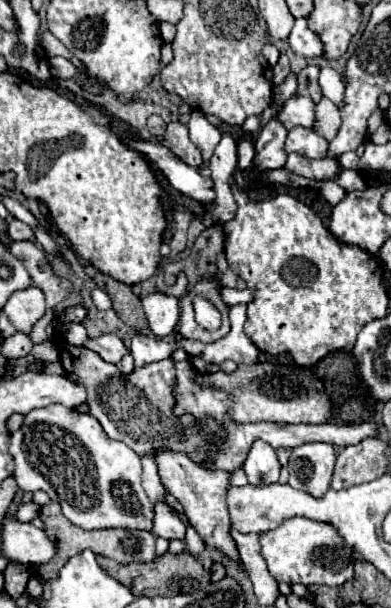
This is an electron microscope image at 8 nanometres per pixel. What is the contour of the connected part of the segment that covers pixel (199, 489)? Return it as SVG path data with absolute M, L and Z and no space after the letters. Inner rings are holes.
M156 450L154 462L158 466L158 474L162 484L170 494L178 498L178 502L184 506L186 516L190 518L190 524L196 528L196 532L202 536L208 548L218 548L226 556L238 560L238 550L234 540L230 538L230 514L226 510L226 486L230 486L232 474L224 470L206 470L202 466L196 466L188 454L176 452L176 450Z

